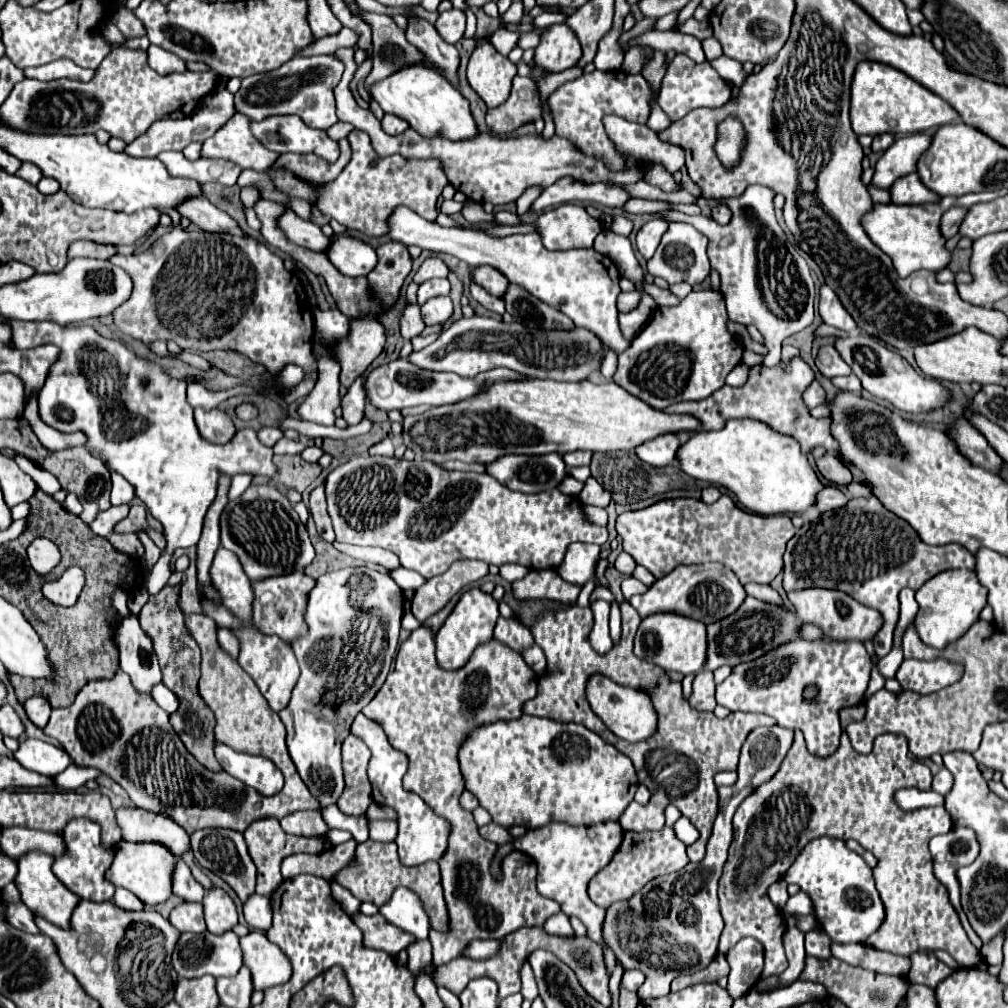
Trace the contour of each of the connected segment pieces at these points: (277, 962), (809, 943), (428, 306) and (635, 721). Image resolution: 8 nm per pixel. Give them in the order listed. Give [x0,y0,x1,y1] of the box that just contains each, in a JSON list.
[[241,932,291,990],[805,926,831,958],[421,296,453,326],[587,676,657,742]]

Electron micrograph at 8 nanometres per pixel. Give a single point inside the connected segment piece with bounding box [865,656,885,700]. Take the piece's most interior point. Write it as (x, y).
(877, 681)

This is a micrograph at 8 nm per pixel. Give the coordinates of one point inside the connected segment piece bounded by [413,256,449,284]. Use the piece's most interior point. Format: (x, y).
(433, 267)

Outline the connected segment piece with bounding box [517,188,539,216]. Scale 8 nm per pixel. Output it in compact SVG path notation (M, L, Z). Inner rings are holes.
M533 188L533 190L525 190L525 194L517 200L517 215L521 216L521 214L525 214L529 208L531 208L531 204L533 204L533 200L539 196L539 190L537 188Z

